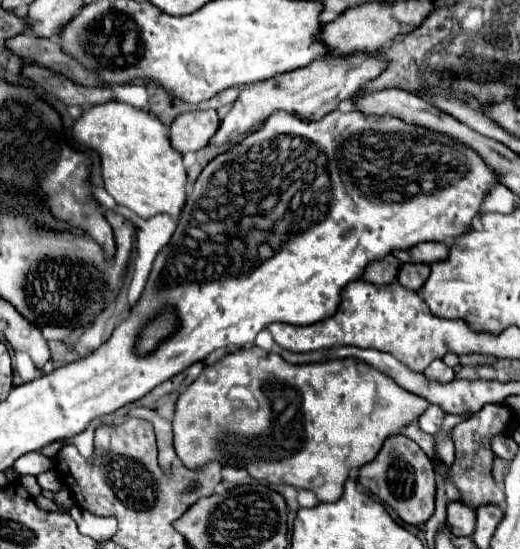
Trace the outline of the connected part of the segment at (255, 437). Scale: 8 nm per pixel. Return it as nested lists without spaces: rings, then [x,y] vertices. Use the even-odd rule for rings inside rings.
[[[252,346],[226,354],[216,364],[206,366],[198,380],[180,394],[172,420],[174,448],[182,464],[192,470],[216,460],[222,466],[246,468],[256,480],[290,484],[314,492],[320,502],[336,502],[342,496],[342,486],[348,480],[350,468],[372,462],[384,440],[404,434],[406,426],[416,422],[426,408],[428,402],[424,398],[402,390],[390,376],[362,360],[344,358],[320,364],[290,364],[274,352]],[[232,386],[246,386],[252,390],[260,404],[254,414],[230,414],[228,390]]]

